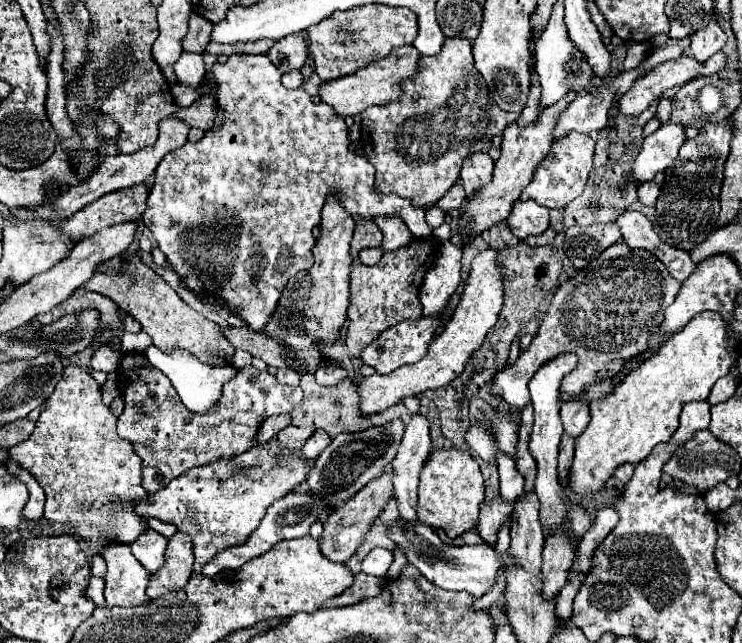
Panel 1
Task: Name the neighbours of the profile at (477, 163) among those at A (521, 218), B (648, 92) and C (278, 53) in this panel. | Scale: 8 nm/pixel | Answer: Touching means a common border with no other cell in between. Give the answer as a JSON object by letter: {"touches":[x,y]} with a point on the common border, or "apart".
{"A":"apart","B":"apart","C":"apart"}

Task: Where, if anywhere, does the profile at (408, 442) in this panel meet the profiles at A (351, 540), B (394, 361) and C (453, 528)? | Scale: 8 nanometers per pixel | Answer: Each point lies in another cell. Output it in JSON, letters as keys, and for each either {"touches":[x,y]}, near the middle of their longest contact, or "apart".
{"A":{"touches":[393,479]},"B":"apart","C":{"touches":[417,485]}}

